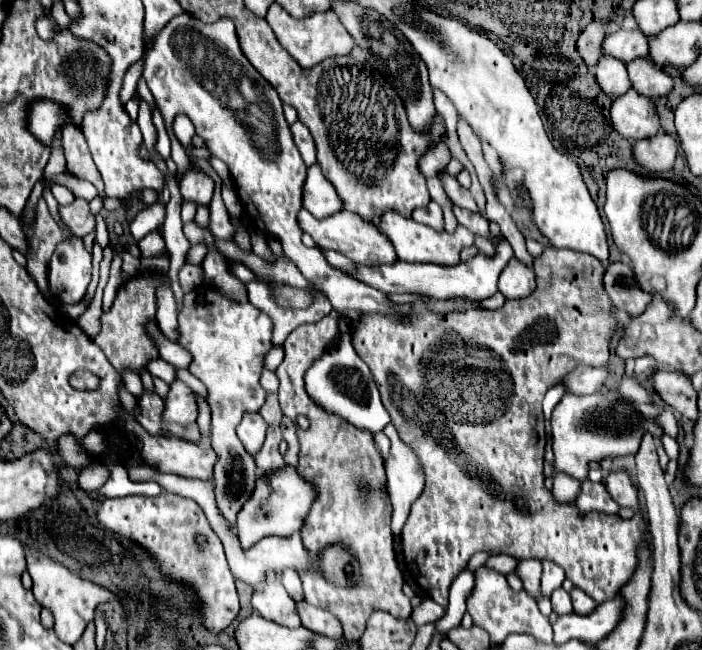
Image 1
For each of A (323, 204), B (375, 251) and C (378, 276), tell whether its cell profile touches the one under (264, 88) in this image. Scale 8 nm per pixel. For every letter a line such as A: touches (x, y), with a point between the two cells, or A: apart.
A: touches (302, 187)
B: touches (297, 221)
C: touches (368, 284)

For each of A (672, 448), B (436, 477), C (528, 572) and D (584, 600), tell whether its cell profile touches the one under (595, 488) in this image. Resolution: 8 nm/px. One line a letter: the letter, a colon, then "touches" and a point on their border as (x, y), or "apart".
A: apart
B: touches (592, 510)
C: apart
D: apart

